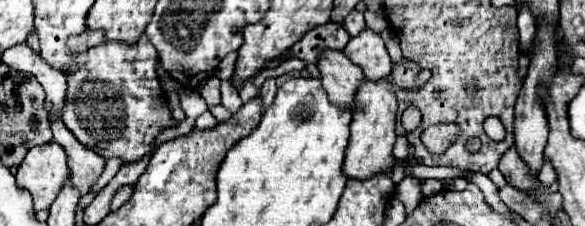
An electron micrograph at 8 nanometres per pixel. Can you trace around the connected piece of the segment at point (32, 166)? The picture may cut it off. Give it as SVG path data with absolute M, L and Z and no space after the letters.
M55 143L33 147L17 171L17 185L33 195L33 209L49 209L57 199L65 179L71 177L65 149Z

